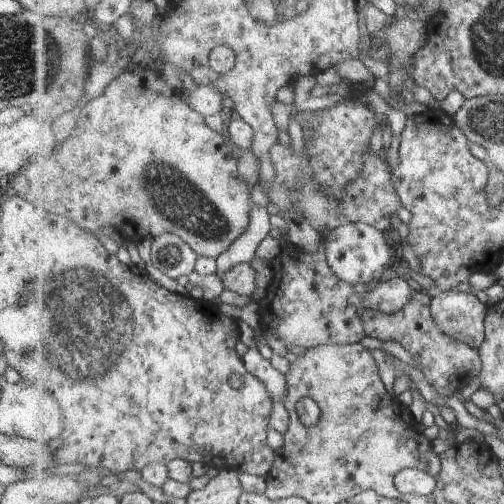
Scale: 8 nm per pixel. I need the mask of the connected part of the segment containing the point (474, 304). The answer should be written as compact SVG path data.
M438 292L432 296L432 316L441 332L479 349L485 343L487 306L467 292Z

